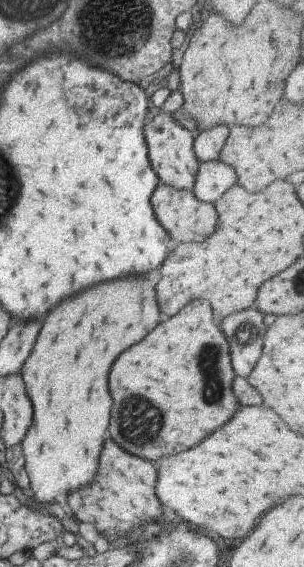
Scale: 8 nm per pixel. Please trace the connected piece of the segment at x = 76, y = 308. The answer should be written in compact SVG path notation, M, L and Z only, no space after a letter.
M125 276L93 284L59 300L43 318L35 344L21 366L33 418L19 442L32 494L39 504L47 507L49 502L63 500L71 488L79 488L93 478L109 420L109 366L157 322L155 292L147 276Z

